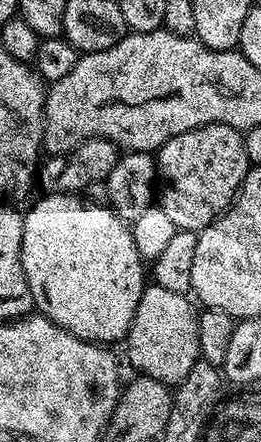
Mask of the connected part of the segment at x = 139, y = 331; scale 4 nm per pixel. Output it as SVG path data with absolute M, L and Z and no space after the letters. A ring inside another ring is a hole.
M153 285L142 288L132 325L124 340L126 355L135 372L167 385L176 385L188 377L188 369L196 365L198 354L198 311L186 295L171 293ZM194 306L194 307L193 307Z

